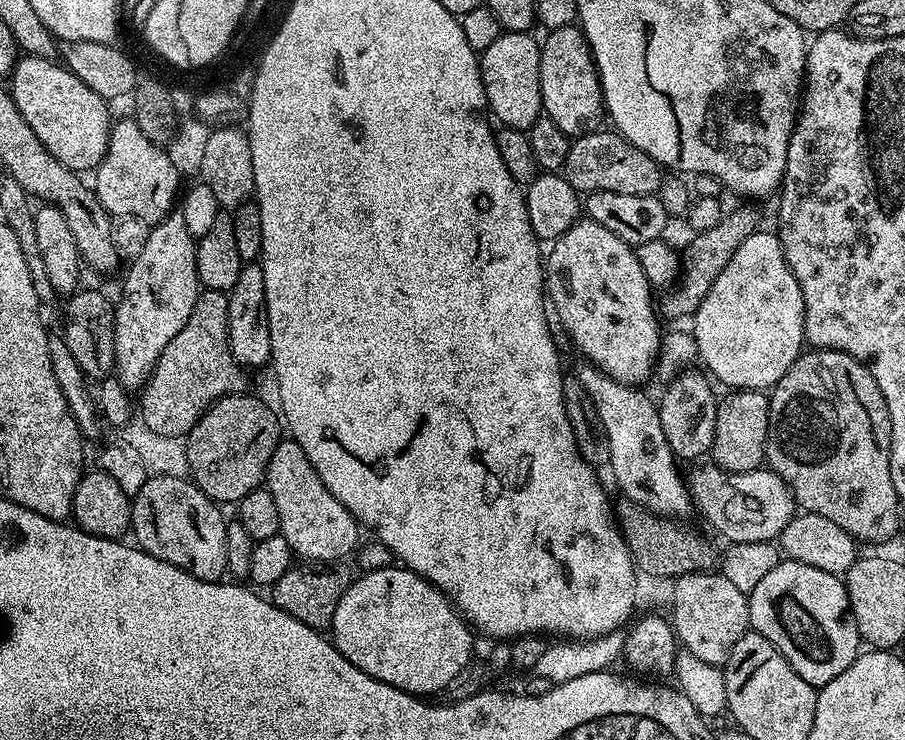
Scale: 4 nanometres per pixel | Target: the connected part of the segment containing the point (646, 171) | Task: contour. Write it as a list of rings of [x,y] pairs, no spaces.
[[[614,130],[591,132],[573,139],[562,175],[581,194],[610,190],[611,193],[639,196],[657,193],[664,177],[661,165],[656,160]]]

